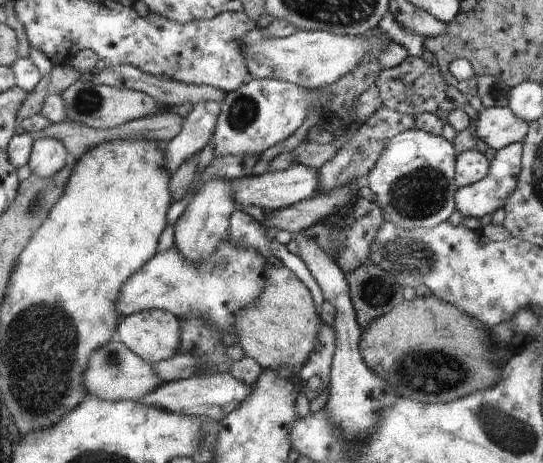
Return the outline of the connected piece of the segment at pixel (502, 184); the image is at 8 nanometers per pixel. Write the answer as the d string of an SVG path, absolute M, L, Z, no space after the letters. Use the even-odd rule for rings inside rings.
M515 142L506 146L505 149L498 150L493 160L491 160L491 172L489 176L482 178L481 182L458 188L457 201L458 209L463 216L471 218L483 218L485 214L494 214L502 208L518 186L519 173L521 172L523 142Z

